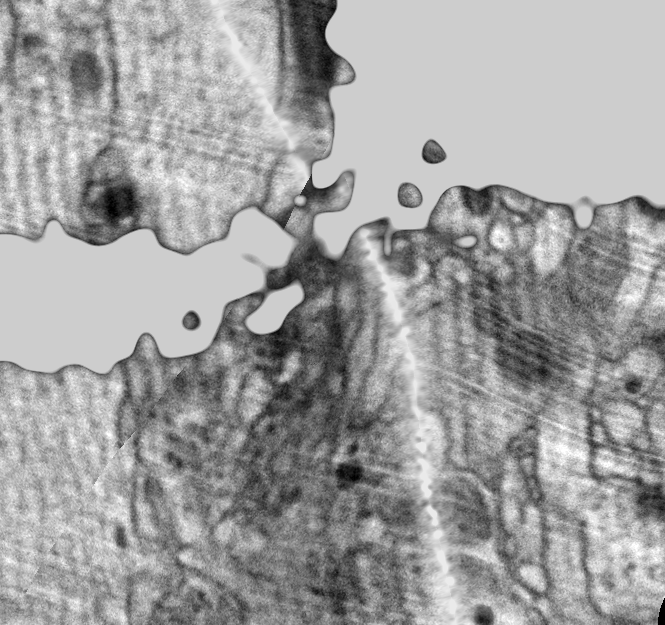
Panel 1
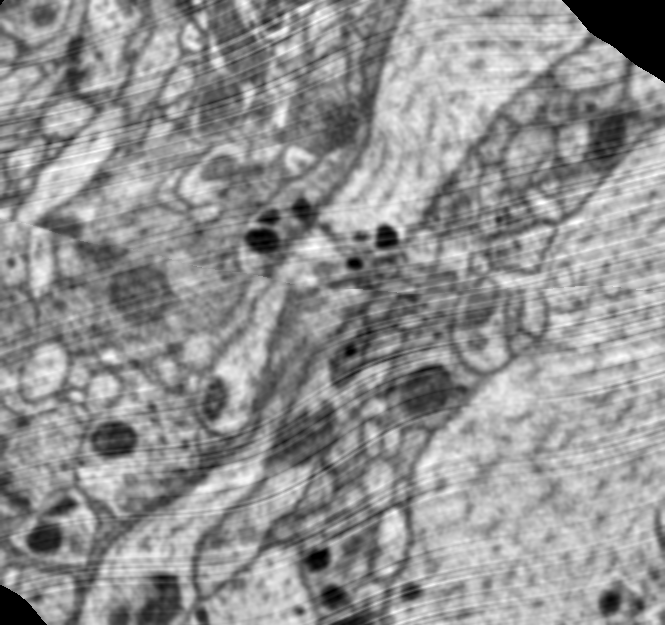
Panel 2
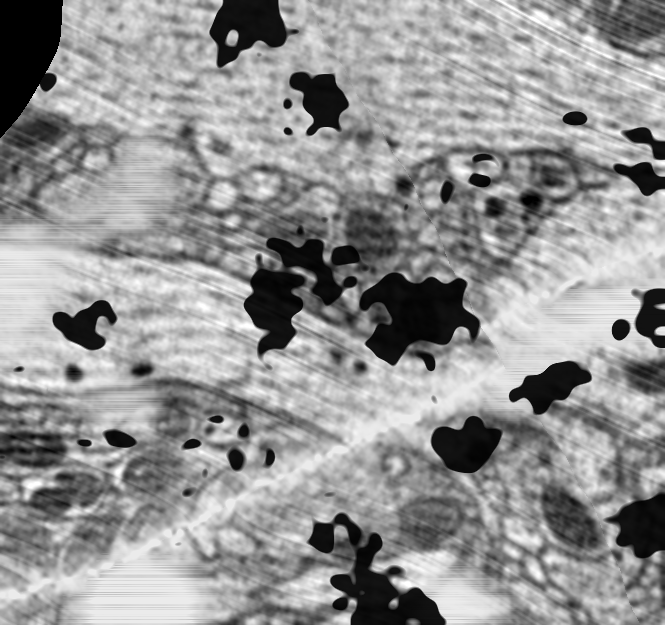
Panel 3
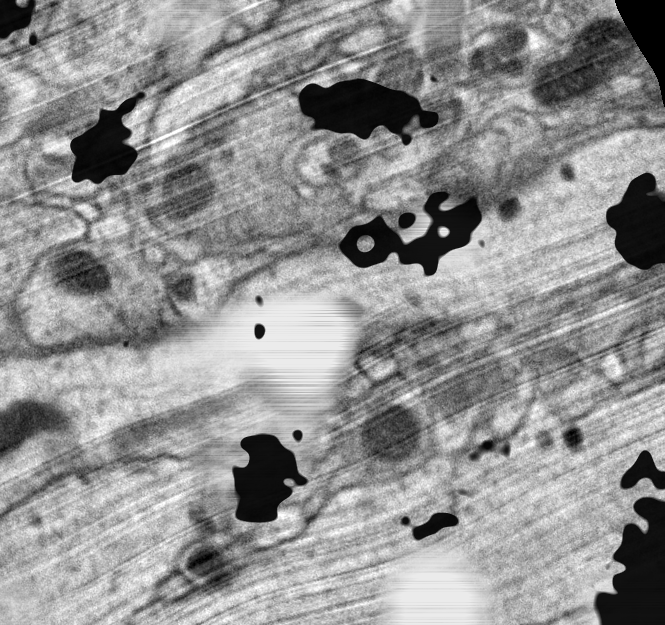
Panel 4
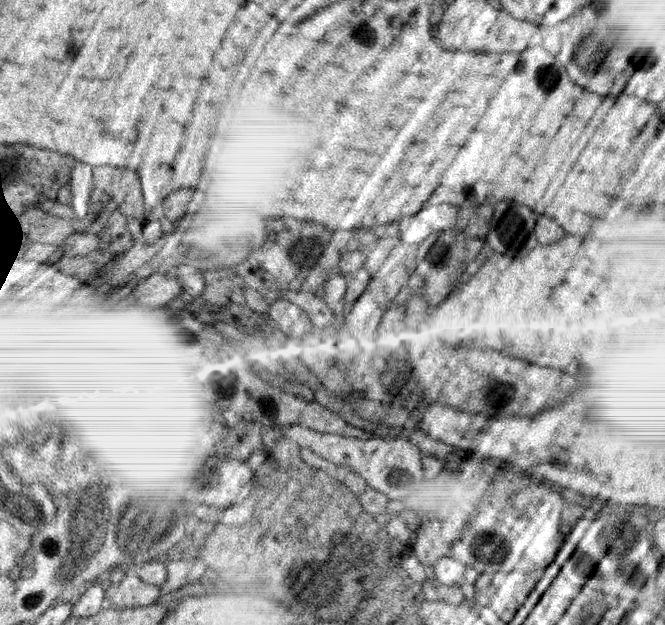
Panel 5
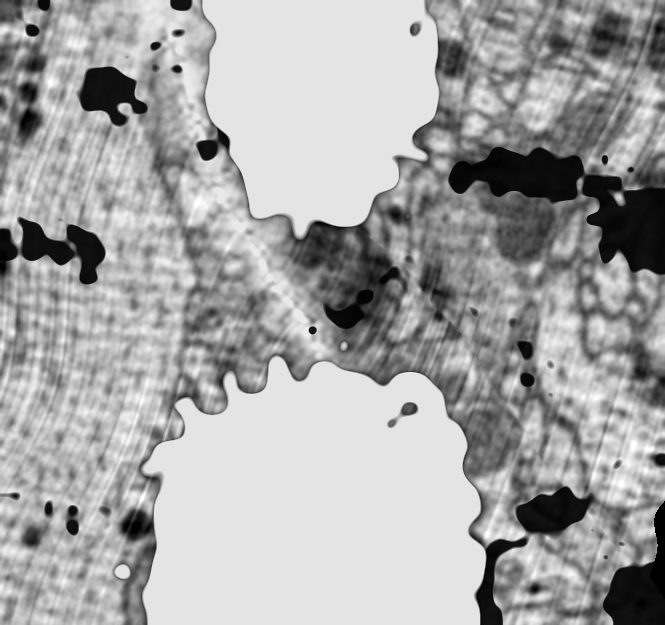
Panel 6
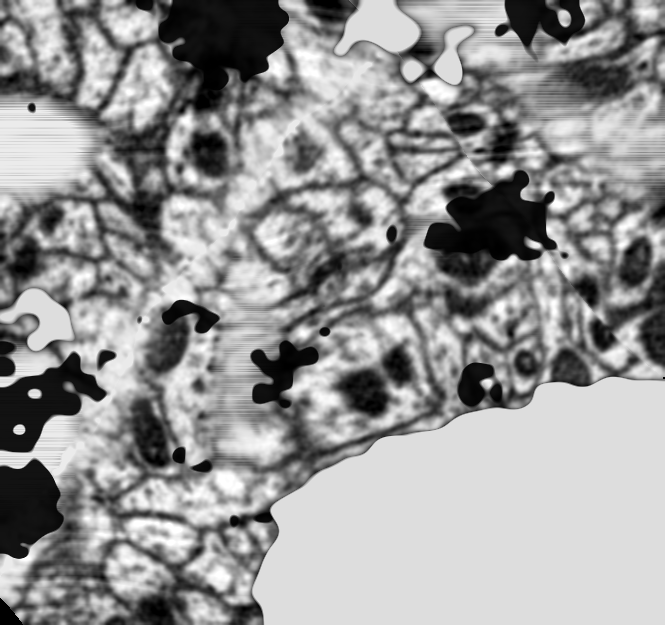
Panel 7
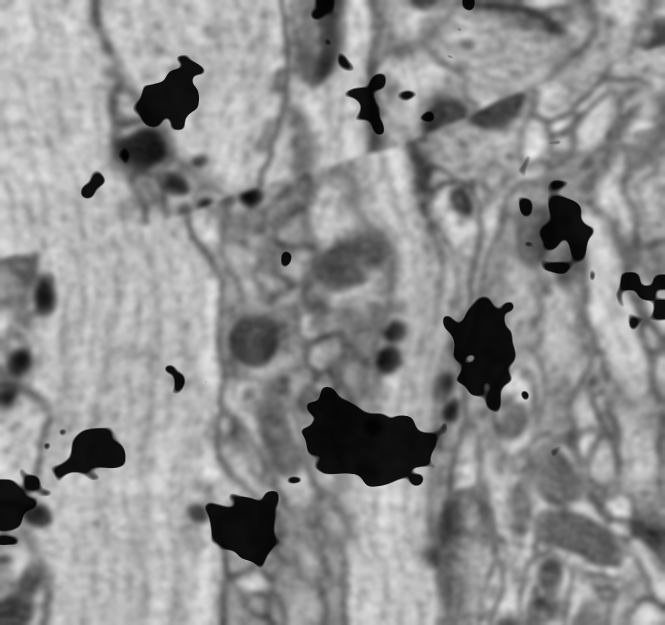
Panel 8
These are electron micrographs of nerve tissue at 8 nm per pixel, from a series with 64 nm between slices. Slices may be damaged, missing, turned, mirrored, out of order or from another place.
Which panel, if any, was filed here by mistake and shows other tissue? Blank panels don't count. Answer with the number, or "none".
7

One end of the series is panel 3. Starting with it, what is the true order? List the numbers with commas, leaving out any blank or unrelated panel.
3, 4, 8, 2, 5, 1, 6

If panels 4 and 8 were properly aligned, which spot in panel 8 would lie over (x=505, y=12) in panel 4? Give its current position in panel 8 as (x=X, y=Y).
(x=579, y=606)

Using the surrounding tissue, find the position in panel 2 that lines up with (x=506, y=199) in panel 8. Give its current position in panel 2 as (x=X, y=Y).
(x=164, y=360)

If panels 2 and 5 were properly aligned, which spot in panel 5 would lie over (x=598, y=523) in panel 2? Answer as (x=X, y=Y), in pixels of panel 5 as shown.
(x=330, y=75)

